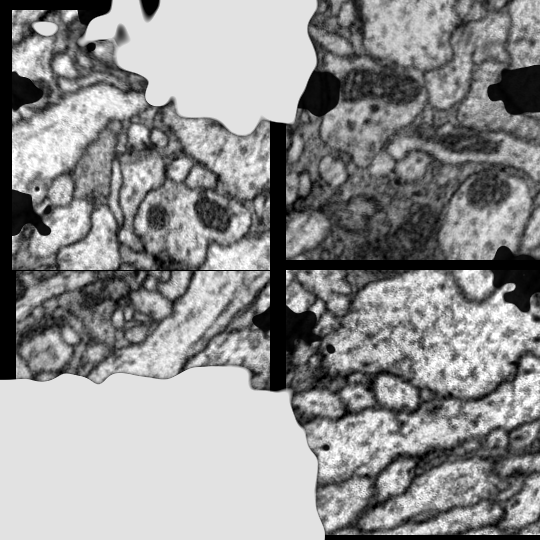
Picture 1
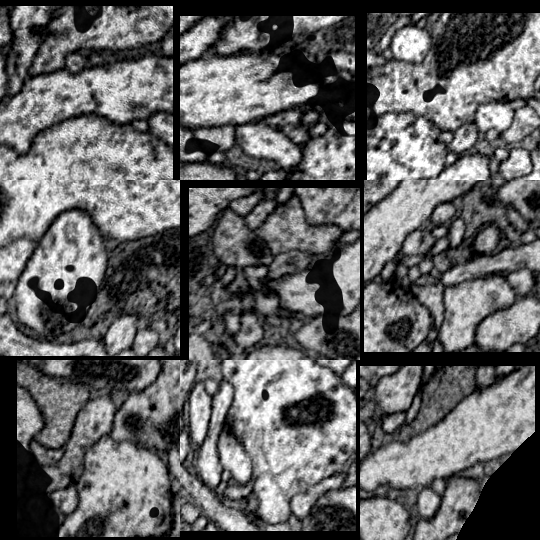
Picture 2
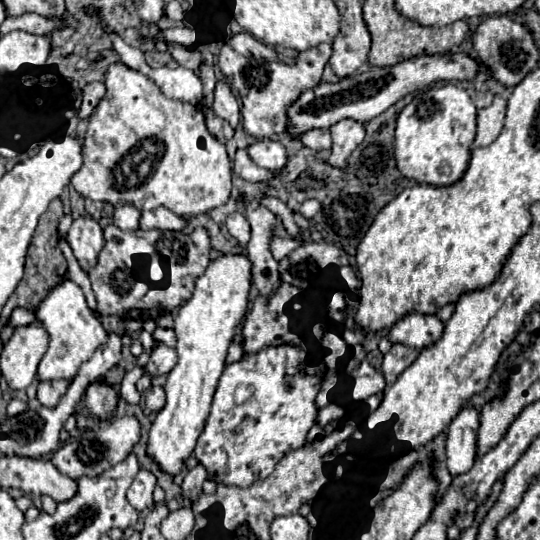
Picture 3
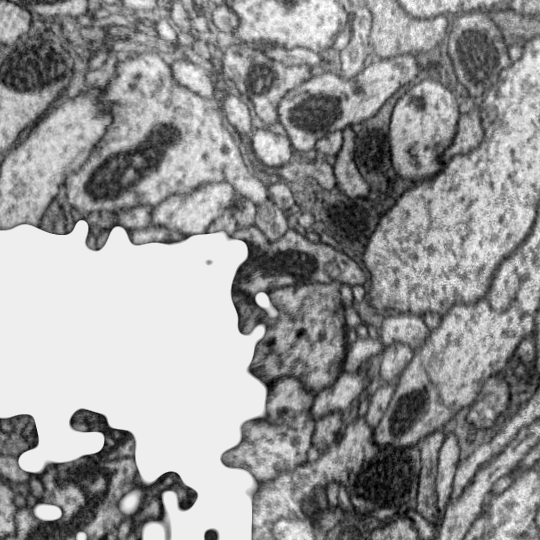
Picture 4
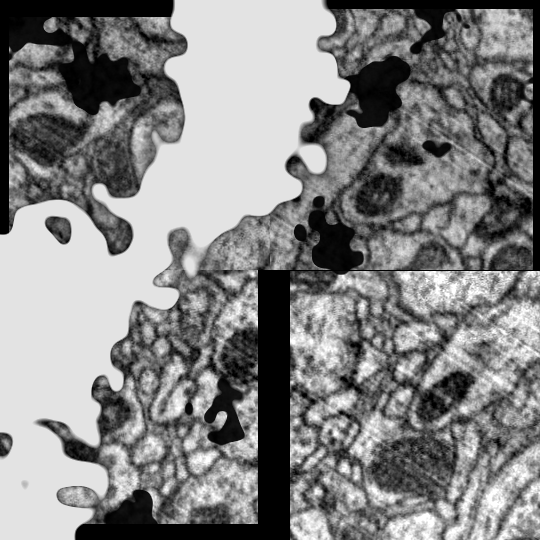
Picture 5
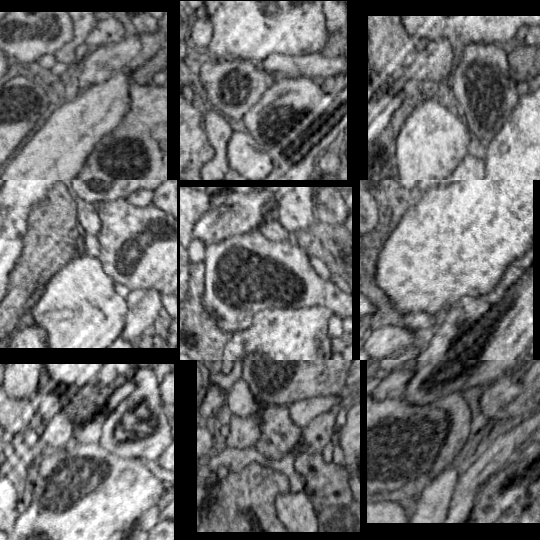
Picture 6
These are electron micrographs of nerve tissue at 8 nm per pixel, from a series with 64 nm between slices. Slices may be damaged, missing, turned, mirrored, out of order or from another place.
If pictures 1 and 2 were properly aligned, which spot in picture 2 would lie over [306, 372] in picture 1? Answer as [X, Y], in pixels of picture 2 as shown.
[266, 170]

